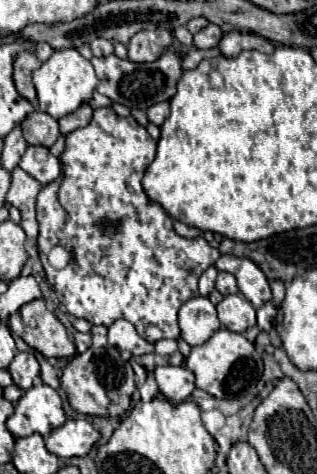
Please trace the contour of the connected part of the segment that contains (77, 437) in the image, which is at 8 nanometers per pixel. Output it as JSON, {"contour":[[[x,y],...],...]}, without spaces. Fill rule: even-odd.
{"contour":[[[77,418],[67,420],[61,428],[51,432],[45,444],[49,452],[61,458],[73,458],[73,456],[87,456],[99,438],[101,434],[93,428],[91,422]]]}

